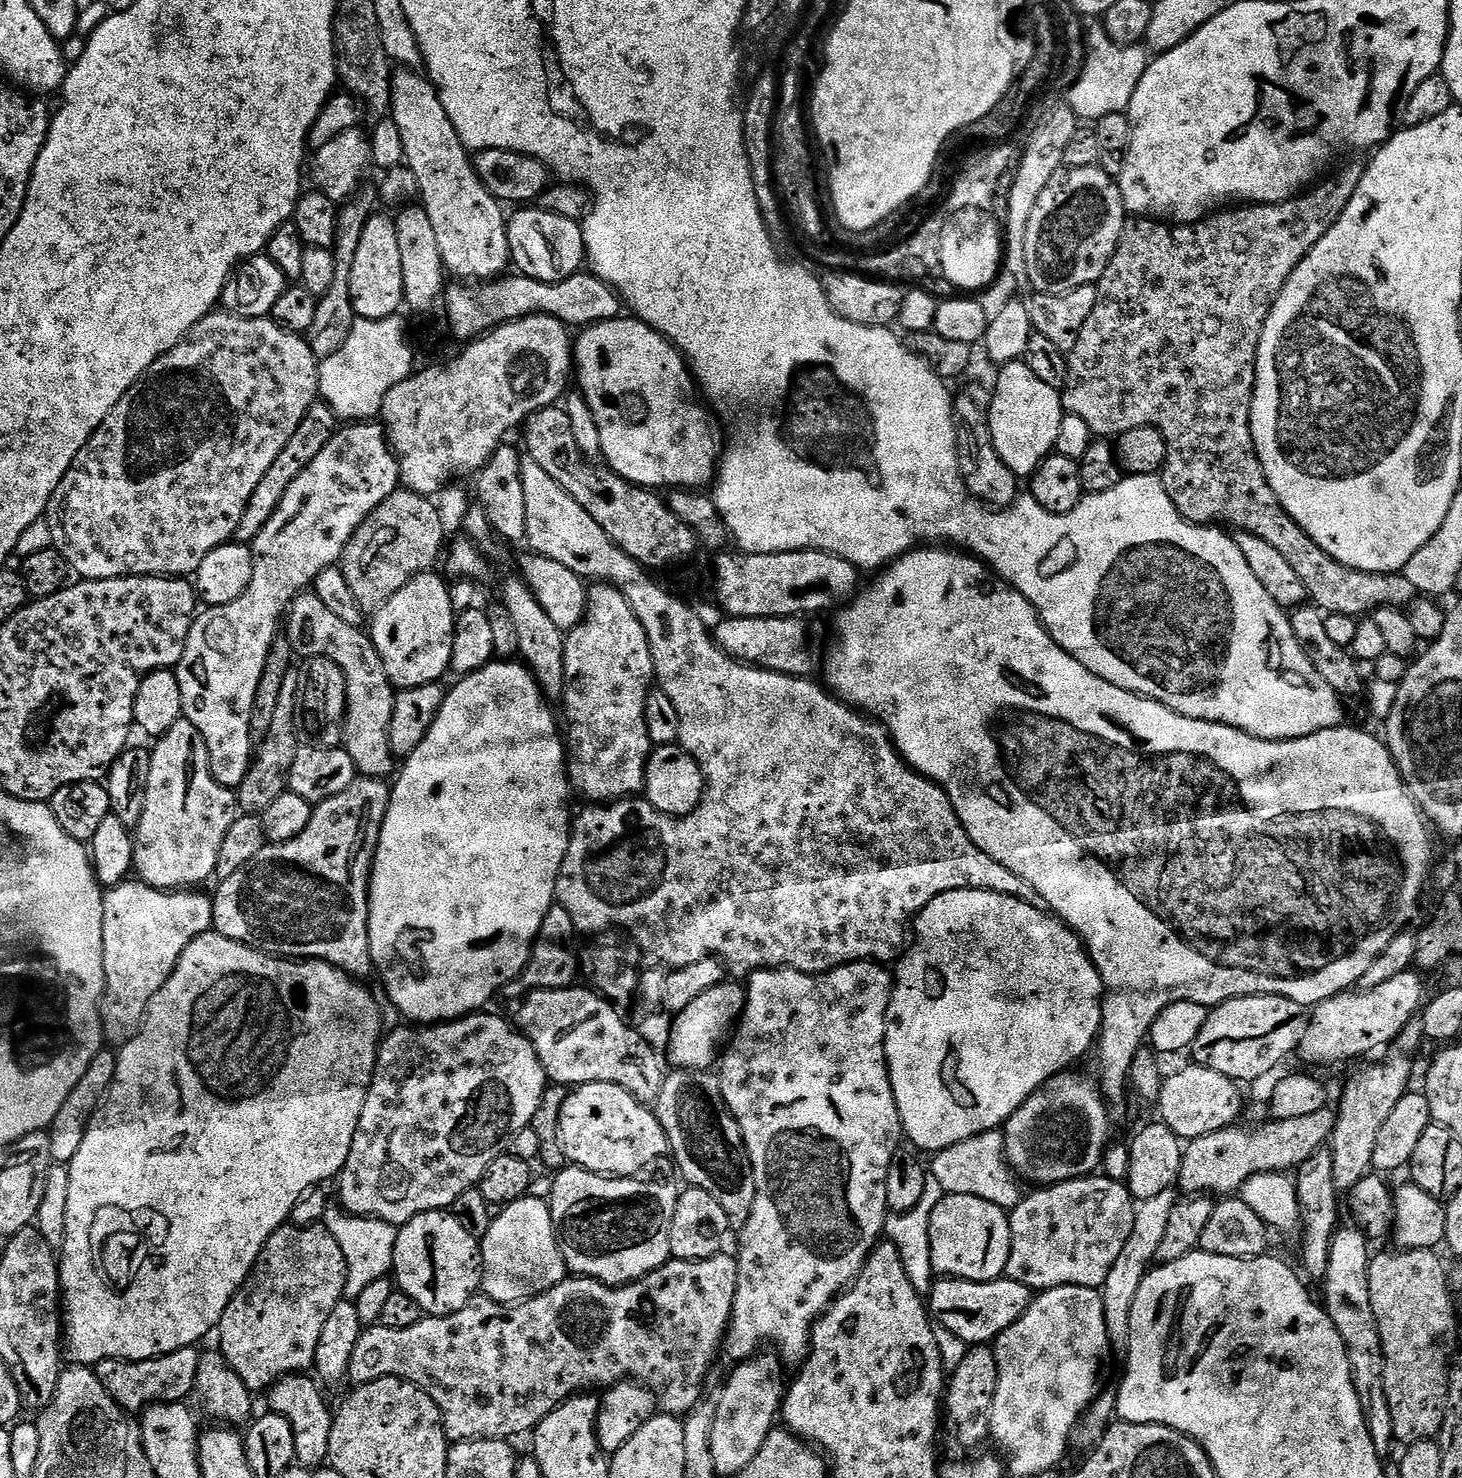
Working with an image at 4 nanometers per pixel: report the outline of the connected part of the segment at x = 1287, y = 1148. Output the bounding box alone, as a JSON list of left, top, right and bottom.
[1179,1118,1311,1194]

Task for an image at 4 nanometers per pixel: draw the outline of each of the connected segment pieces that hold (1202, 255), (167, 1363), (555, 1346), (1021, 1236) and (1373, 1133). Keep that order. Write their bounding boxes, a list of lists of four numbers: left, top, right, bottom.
[[1060,164,1417,618],[98,1347,200,1414],[371,1254,740,1442],[1007,1174,1137,1290],[1330,1054,1411,1191]]

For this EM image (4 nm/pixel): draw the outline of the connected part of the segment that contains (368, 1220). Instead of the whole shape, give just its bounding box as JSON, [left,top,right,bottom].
[322,1206,397,1297]

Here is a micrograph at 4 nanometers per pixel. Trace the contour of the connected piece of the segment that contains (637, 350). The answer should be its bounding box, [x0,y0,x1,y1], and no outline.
[574,318,718,489]

